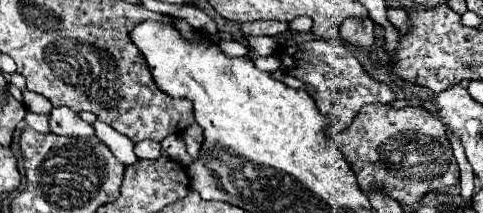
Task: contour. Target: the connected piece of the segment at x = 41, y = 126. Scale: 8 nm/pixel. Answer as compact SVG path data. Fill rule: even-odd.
M26 113L26 119L24 123L40 133L50 133L50 123L48 123L48 117L46 115L36 115L36 113Z

